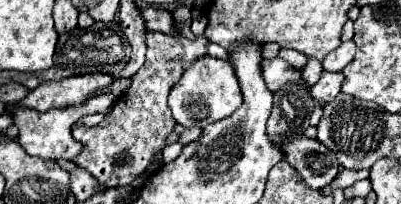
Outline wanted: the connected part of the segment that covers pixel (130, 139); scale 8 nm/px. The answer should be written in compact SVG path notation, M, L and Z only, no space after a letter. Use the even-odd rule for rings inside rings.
M148 31L146 37L146 63L132 77L130 89L116 101L112 111L96 127L72 127L74 139L86 145L82 157L76 157L74 163L92 173L106 187L130 185L138 175L146 171L154 157L162 153L166 139L174 133L176 127L176 121L168 107L168 95L182 73L206 53L208 43L204 37L198 37L194 41L182 37L174 41L174 37L166 37L164 33L154 31Z

